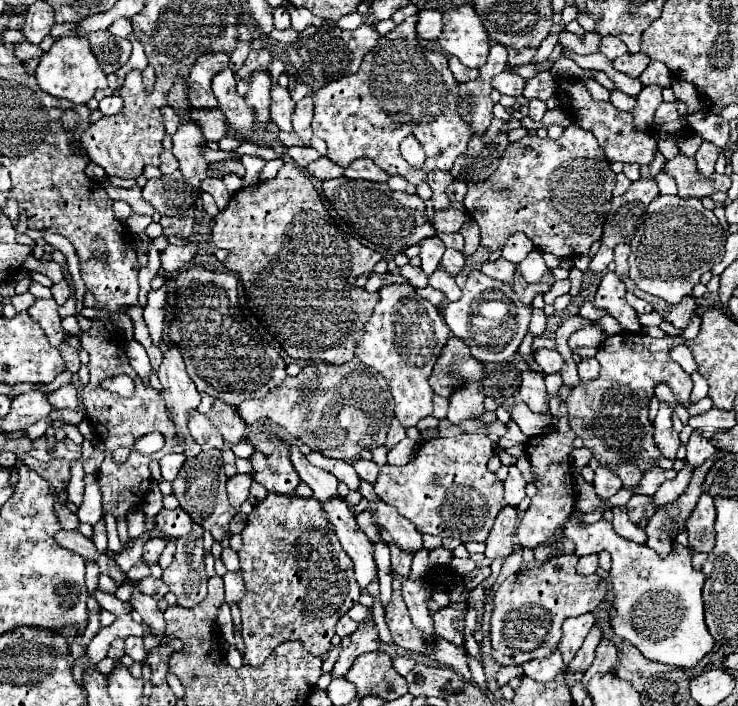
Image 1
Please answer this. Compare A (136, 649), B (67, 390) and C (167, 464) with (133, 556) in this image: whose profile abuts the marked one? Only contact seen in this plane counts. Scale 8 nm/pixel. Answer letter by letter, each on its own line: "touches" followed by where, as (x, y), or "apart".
A: apart
B: apart
C: apart

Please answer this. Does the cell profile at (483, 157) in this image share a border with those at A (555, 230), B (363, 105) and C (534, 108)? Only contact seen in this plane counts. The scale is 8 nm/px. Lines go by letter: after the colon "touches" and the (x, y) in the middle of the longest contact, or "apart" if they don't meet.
A: touches (493, 170)
B: touches (460, 153)
C: apart

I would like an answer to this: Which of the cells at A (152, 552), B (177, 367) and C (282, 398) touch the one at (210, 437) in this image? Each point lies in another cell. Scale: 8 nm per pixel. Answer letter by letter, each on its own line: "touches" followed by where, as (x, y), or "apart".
A: apart
B: touches (188, 429)
C: apart

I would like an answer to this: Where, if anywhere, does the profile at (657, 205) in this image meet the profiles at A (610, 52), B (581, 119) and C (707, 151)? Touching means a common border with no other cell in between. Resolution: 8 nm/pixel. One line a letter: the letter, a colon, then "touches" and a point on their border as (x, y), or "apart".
A: apart
B: apart
C: apart

